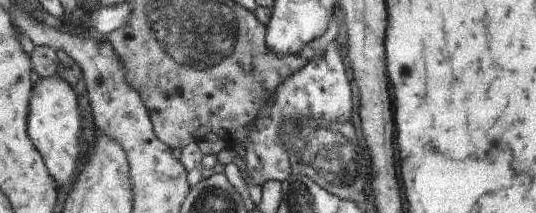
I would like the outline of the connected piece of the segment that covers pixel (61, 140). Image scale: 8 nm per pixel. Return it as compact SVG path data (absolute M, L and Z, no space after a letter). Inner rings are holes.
M55 75L40 77L34 85L32 100L29 102L28 133L42 154L46 154L46 166L60 184L70 182L78 172L78 162L82 154L82 126L78 114L78 102L72 88L64 79Z

